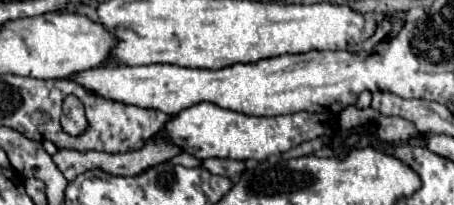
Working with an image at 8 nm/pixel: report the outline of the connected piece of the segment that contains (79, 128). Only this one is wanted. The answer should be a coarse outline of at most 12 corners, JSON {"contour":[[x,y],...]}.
{"contour":[[75,96],[63,104],[61,126],[71,136],[87,130],[83,104]]}

